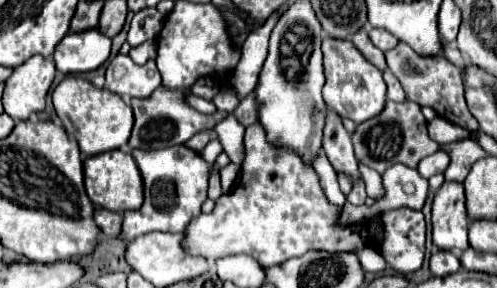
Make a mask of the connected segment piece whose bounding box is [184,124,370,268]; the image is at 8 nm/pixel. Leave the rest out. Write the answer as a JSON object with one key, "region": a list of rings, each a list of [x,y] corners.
{"region":[[[252,124],[246,128],[244,136],[244,162],[240,172],[240,182],[234,192],[224,194],[210,214],[200,214],[196,220],[188,224],[184,230],[184,250],[192,256],[204,256],[210,262],[232,254],[250,254],[264,268],[272,268],[282,264],[288,258],[302,256],[308,250],[328,250],[328,252],[352,252],[370,244],[370,232],[364,224],[356,226],[340,226],[338,224],[340,208],[332,206],[318,182],[316,172],[306,166],[294,152],[272,148],[266,142],[266,132],[260,124]]]}

